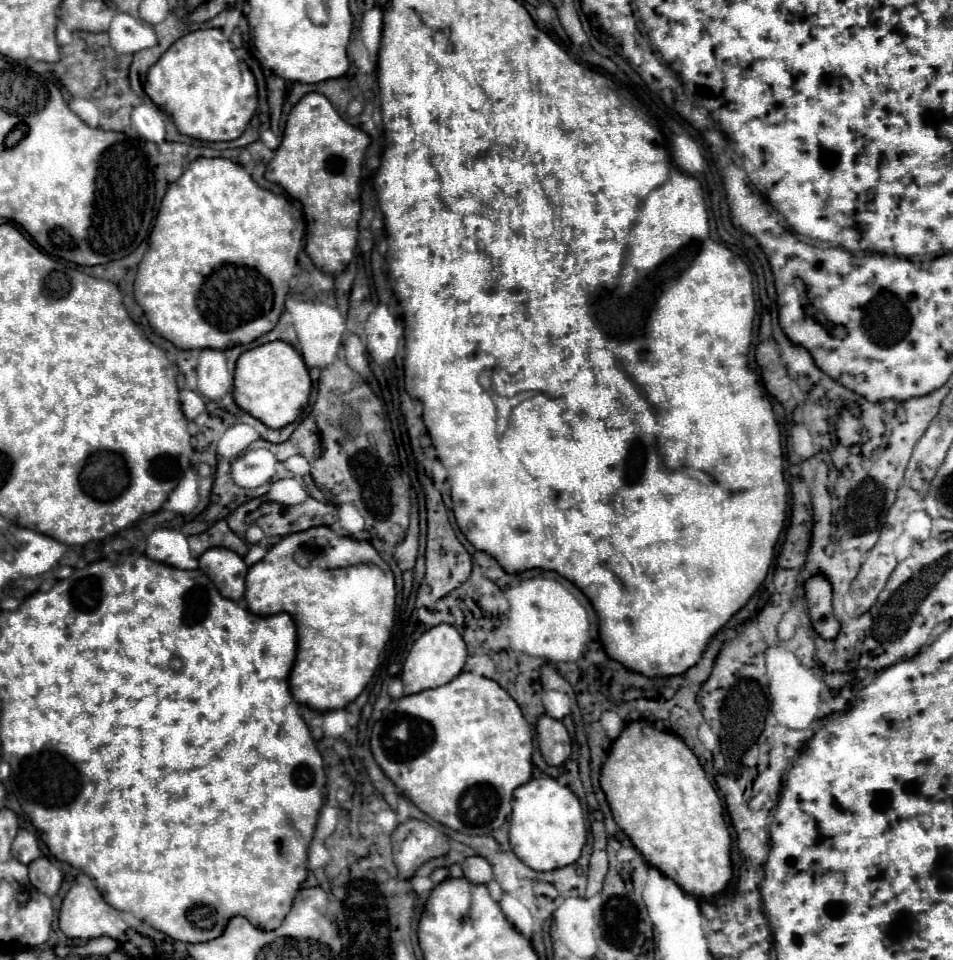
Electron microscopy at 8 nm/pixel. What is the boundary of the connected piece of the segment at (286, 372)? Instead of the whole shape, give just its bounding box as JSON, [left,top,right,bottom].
[234,340,312,428]

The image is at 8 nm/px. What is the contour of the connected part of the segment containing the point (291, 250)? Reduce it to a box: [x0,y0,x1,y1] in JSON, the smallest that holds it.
[134,158,305,350]

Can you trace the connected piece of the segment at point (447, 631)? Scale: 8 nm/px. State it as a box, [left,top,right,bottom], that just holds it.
[402,624,466,696]

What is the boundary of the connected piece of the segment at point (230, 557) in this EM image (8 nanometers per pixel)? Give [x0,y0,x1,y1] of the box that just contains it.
[200,548,248,602]

